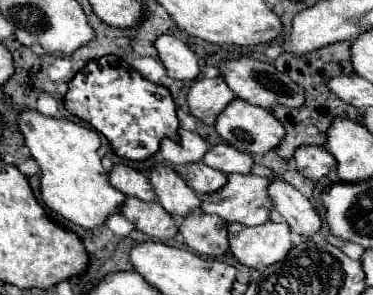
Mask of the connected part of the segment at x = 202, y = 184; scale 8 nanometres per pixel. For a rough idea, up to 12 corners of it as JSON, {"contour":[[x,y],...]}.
{"contour":[[207,164],[185,166],[183,178],[197,194],[227,184],[223,172]]}

